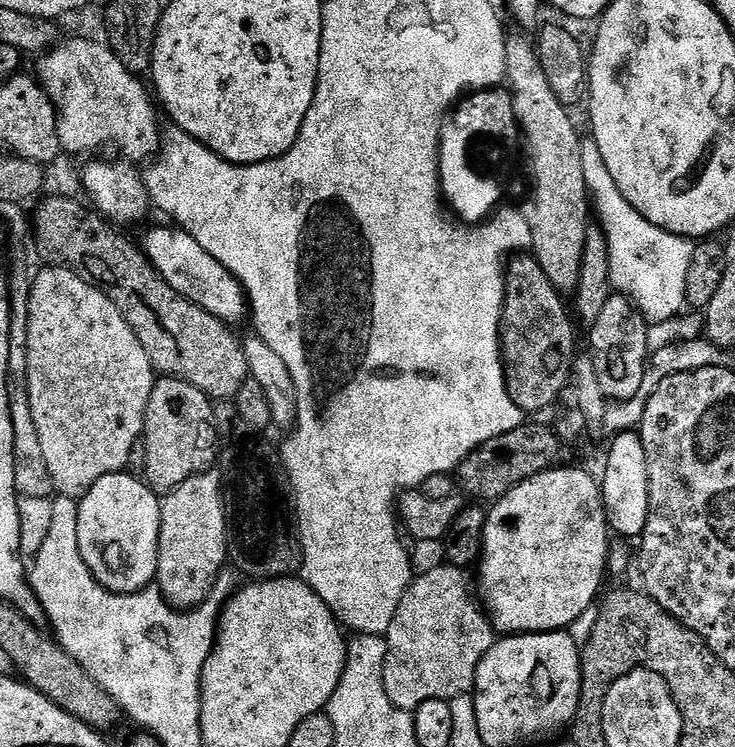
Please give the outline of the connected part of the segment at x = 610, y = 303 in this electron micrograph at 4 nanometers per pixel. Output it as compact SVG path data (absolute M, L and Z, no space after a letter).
M612 294L602 309L598 320L590 326L588 336L590 355L597 374L598 384L608 402L634 398L646 384L646 365L650 360L648 348L650 325L645 313L632 305L632 301Z

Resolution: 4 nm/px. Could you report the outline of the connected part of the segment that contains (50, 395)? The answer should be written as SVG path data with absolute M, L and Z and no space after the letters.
M51 266L41 267L40 273L35 273L32 282L32 293L30 294L30 318L28 319L28 357L30 358L30 370L28 371L28 389L30 390L30 414L34 414L34 426L38 430L38 438L42 442L42 458L46 458L46 467L50 470L50 478L55 491L62 496L79 498L85 496L98 482L98 478L106 478L106 474L123 472L129 466L128 459L132 451L137 451L138 441L141 439L144 430L144 415L150 402L152 385L154 383L154 369L142 342L134 334L134 330L126 322L126 318L90 282L86 282L78 274L74 274L65 268L53 268Z

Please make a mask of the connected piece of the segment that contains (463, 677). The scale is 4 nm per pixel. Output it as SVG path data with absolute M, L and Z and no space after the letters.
M447 562L441 565L413 579L395 610L390 630L384 636L387 654L383 663L383 685L391 704L404 711L412 712L426 701L451 701L466 692L471 693L477 668L498 638L492 621L475 596L473 585L470 586L468 572Z

